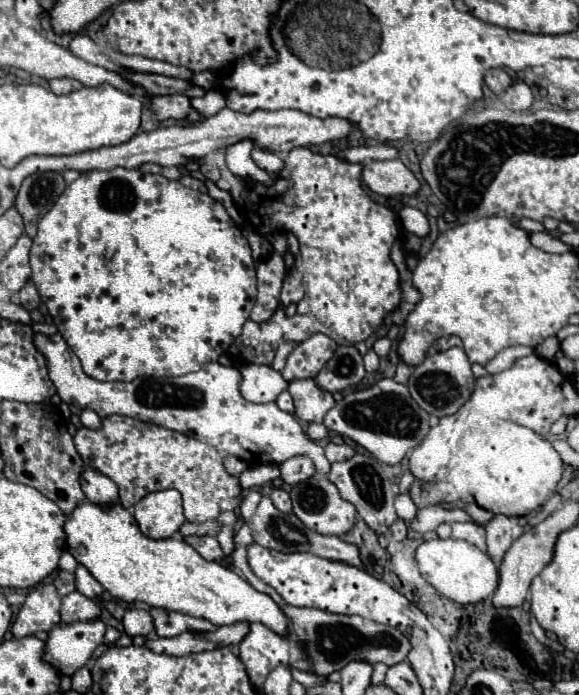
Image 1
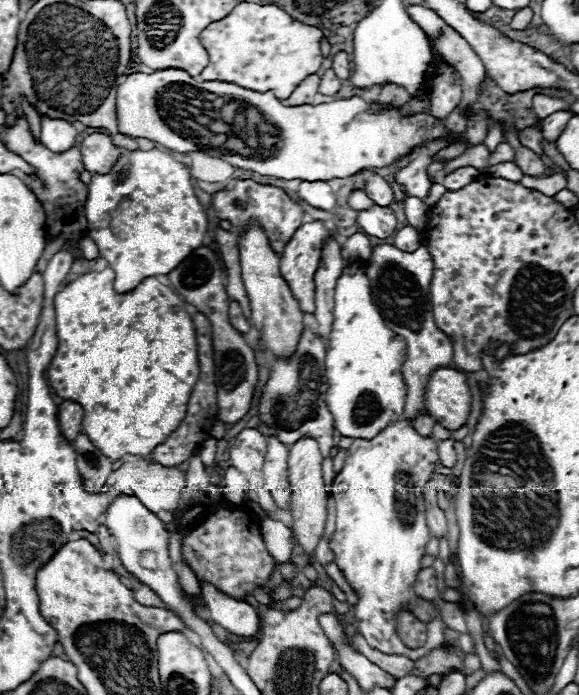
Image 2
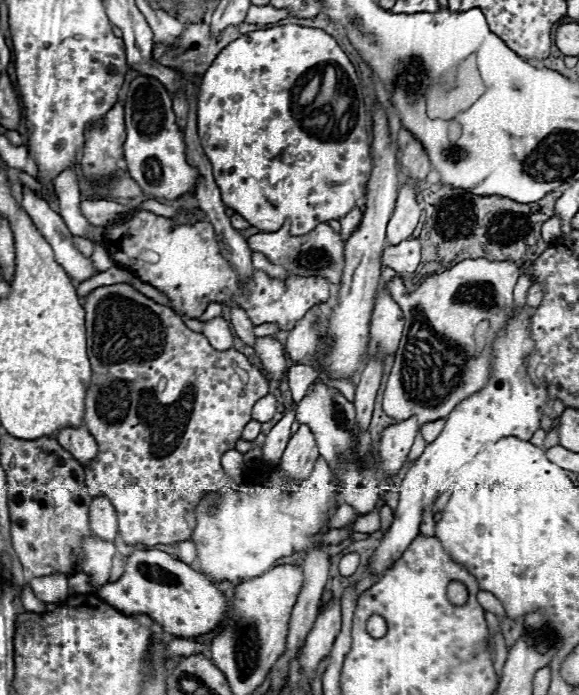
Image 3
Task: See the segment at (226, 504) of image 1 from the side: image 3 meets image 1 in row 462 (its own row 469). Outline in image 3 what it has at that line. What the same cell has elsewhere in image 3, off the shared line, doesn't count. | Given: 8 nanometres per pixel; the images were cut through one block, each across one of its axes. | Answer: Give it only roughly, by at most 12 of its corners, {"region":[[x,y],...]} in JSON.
{"region":[[128,284],[84,298],[126,544],[178,544],[268,380]]}

